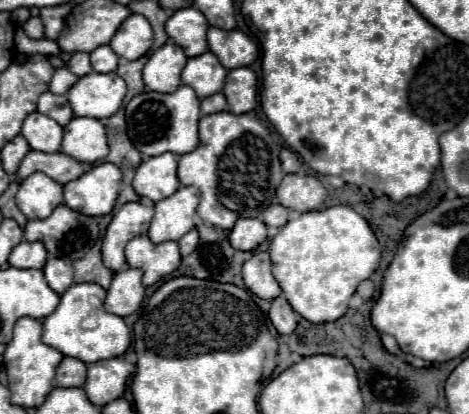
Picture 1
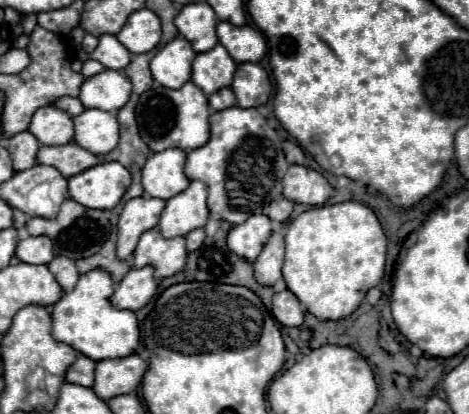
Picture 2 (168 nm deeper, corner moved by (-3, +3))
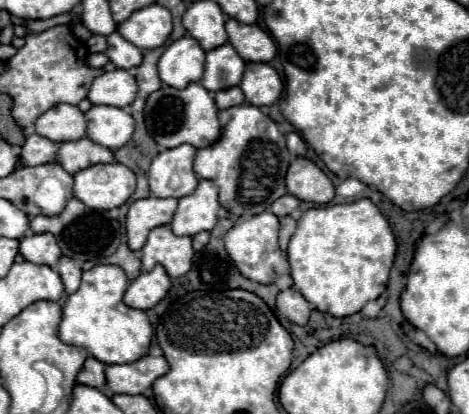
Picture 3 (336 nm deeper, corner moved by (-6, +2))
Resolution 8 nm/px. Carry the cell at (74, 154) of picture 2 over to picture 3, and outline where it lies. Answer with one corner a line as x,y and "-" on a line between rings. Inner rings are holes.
82,137
78,141
60,143
60,151
58,151
56,161
68,173
74,175
76,171
82,171
90,165
114,162
114,153
112,153
112,149
106,149
106,147
90,141
88,137

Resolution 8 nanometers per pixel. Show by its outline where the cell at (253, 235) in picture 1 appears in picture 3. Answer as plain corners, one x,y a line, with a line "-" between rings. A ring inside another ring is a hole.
264,211
260,215
248,217
240,223
236,223
224,237
224,247
234,261
236,269
250,281
270,285
276,283
278,277
290,273
290,263
286,253
278,247
278,217
270,211

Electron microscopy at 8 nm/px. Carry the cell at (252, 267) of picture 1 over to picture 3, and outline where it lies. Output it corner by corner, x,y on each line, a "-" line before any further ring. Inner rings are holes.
292,215
282,217
280,219
280,249
282,251
286,251
288,241
290,241
290,237
292,237
294,231
296,231
296,219

